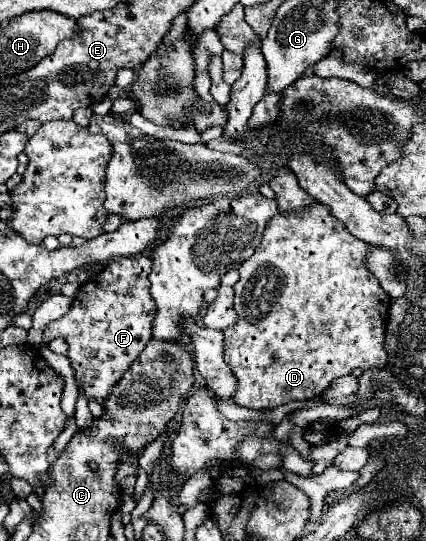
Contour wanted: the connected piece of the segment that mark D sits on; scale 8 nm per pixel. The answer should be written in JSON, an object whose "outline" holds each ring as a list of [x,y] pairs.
{"outline":[[[315,203],[313,207],[305,207],[301,211],[289,213],[289,215],[275,215],[267,229],[263,231],[261,237],[261,245],[257,247],[255,255],[251,255],[241,267],[241,279],[237,281],[235,289],[235,311],[239,313],[239,321],[225,329],[225,363],[231,367],[233,375],[237,377],[237,391],[235,391],[235,403],[247,409],[259,409],[259,411],[269,411],[275,409],[279,405],[291,403],[291,401],[307,401],[307,399],[315,399],[319,397],[323,391],[329,389],[329,385],[345,375],[351,375],[353,369],[361,367],[361,369],[371,369],[371,367],[387,367],[387,351],[383,347],[385,341],[385,323],[389,317],[389,307],[391,307],[391,297],[387,297],[387,293],[383,293],[381,285],[375,281],[375,277],[365,269],[363,261],[365,261],[365,253],[367,253],[367,243],[359,241],[357,237],[353,237],[345,225],[341,221],[335,221],[335,217],[331,217],[331,213],[327,213],[327,209],[323,209],[323,205]]]}

